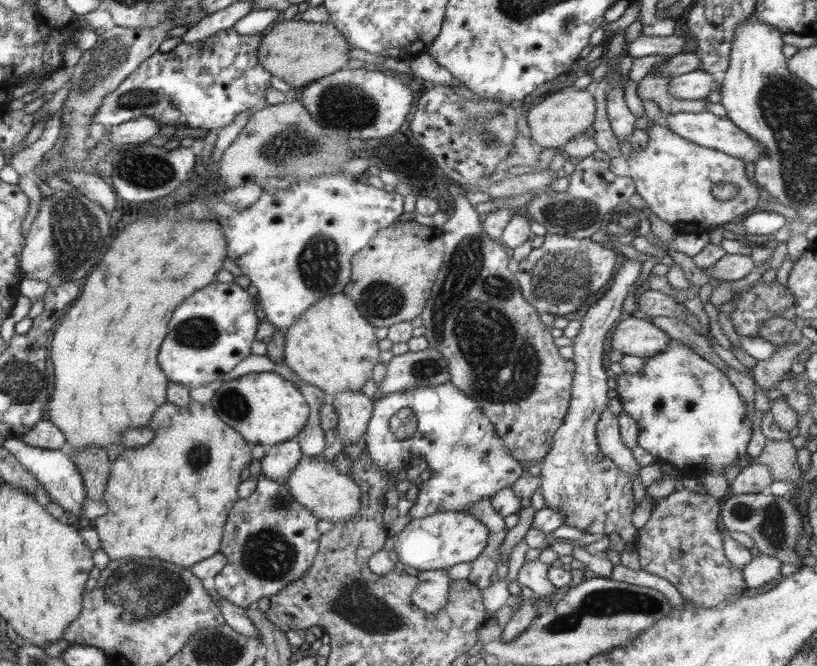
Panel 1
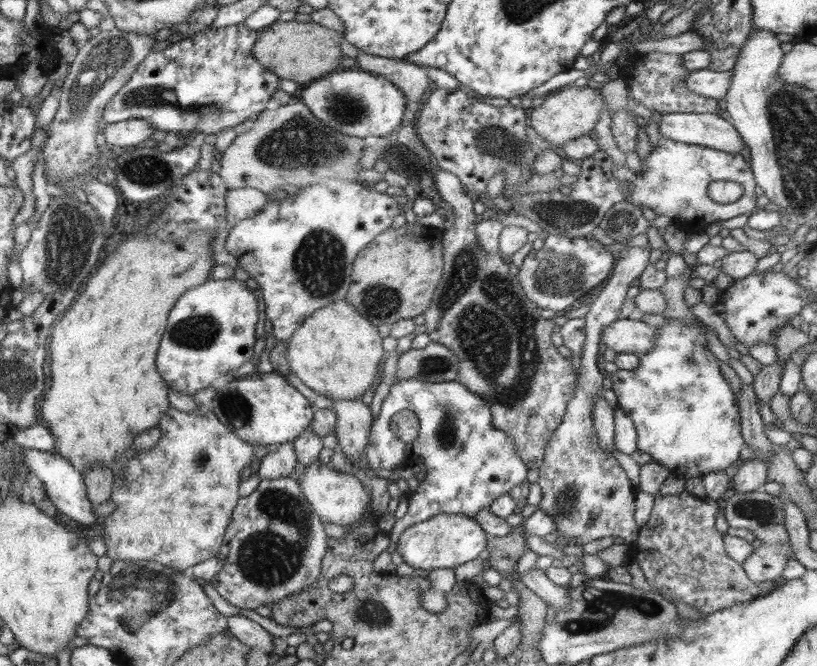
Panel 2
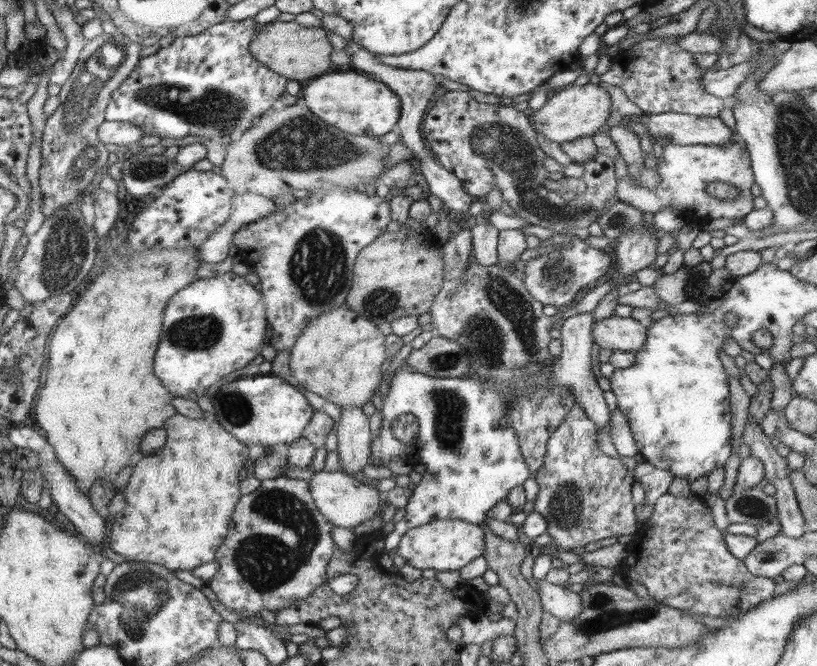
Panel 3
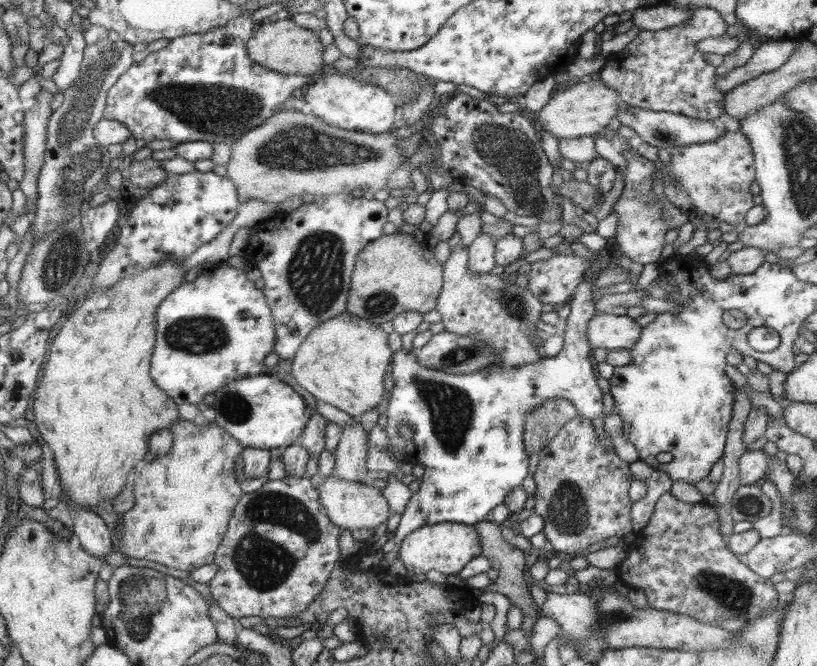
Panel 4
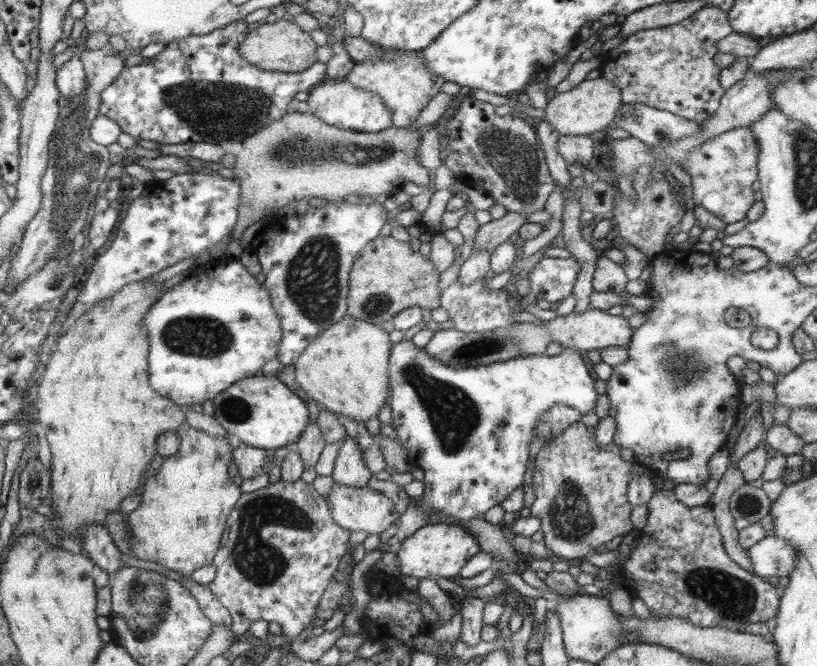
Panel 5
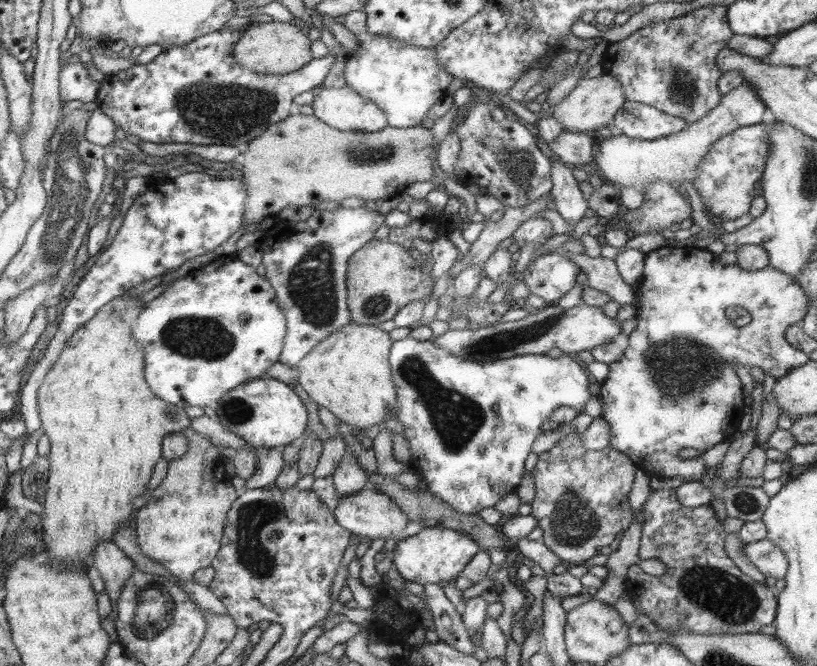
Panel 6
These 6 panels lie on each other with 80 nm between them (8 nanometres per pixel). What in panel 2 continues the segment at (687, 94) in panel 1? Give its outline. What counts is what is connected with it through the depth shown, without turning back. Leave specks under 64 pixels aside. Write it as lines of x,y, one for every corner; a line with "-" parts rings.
695,70
686,78
686,88
693,93
713,99
724,99
732,82
732,71

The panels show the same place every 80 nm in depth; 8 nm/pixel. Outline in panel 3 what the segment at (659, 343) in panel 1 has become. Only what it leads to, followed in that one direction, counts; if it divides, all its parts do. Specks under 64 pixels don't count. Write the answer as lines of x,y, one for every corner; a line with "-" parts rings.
614,315
593,323
591,331
593,341
598,346
612,351
635,353
646,340
646,329
646,322

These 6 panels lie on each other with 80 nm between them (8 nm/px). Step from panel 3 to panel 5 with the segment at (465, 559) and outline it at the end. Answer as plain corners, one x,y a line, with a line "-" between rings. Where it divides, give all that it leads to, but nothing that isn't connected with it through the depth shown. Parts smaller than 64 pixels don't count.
439,523
424,526
395,548
397,557
400,559
399,572
412,578
448,578
458,576
458,572
468,564
470,558
480,553
481,545
477,538
462,527

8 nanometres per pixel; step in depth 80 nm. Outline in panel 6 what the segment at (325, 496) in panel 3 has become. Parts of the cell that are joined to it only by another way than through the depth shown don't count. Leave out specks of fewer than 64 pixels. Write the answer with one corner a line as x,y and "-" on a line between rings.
369,486
358,492
351,493
350,496
340,498
334,514
337,515
338,523
346,530
351,530
355,535
361,537
368,536
371,540
375,538
399,540
401,532
410,522
408,516
398,507
394,499

